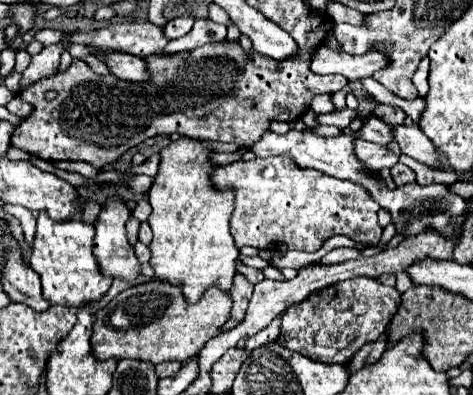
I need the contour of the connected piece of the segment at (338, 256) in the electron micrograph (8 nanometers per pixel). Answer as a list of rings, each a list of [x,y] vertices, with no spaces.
[[[338,247],[338,249],[332,249],[328,255],[324,255],[320,263],[332,265],[332,263],[342,263],[342,261],[348,261],[348,259],[358,259],[358,257],[362,257],[362,251],[360,249]]]

